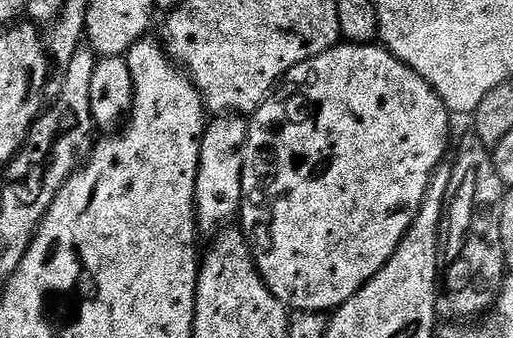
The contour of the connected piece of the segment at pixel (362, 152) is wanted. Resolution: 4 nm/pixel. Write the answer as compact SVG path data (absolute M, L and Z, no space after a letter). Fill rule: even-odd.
M339 44L333 46L328 52L310 58L306 62L308 68L312 68L316 78L322 82L322 118L320 118L322 122L310 124L306 120L300 120L300 126L292 126L290 128L292 132L286 134L286 138L274 140L272 142L274 144L272 148L276 150L274 156L278 156L282 160L280 160L280 164L268 166L268 172L264 172L264 174L256 176L256 172L252 172L254 168L258 168L258 164L254 164L254 144L252 144L252 148L246 148L252 152L244 154L242 185L249 194L244 210L245 214L247 213L246 222L250 225L249 233L252 235L252 249L254 260L258 263L258 270L262 273L262 279L265 280L266 286L279 298L283 306L294 312L299 310L333 312L339 306L343 306L356 291L364 288L364 284L368 284L368 280L372 280L379 274L384 268L384 264L388 264L388 260L404 240L408 228L414 223L418 209L422 207L422 201L430 187L430 175L435 174L439 166L443 165L445 158L442 157L445 156L446 145L450 142L452 115L440 100L438 93L417 72L404 65L395 54L391 54L381 44Z

